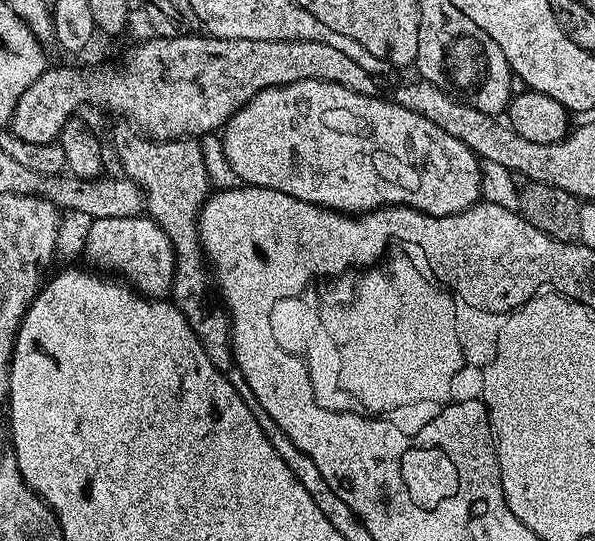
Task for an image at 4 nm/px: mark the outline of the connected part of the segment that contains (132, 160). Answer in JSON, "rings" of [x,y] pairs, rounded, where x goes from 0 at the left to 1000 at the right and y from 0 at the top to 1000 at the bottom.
{"rings":[[[198,227],[192,238],[192,283],[205,303],[203,318],[208,325],[239,348],[244,392],[262,414],[276,420],[276,434],[282,434],[289,464],[296,464],[296,508],[286,540],[289,562],[306,577],[309,590],[316,590],[329,627],[336,627],[343,649],[350,649],[350,664],[356,664],[356,671],[371,689],[385,691],[393,675],[393,645],[387,640],[387,582],[356,540],[356,499],[346,481],[346,468],[339,462],[339,444],[333,433],[333,399],[339,377],[356,355],[338,266],[326,257],[261,261],[259,255],[247,253],[244,244],[227,238],[224,229]]]}

